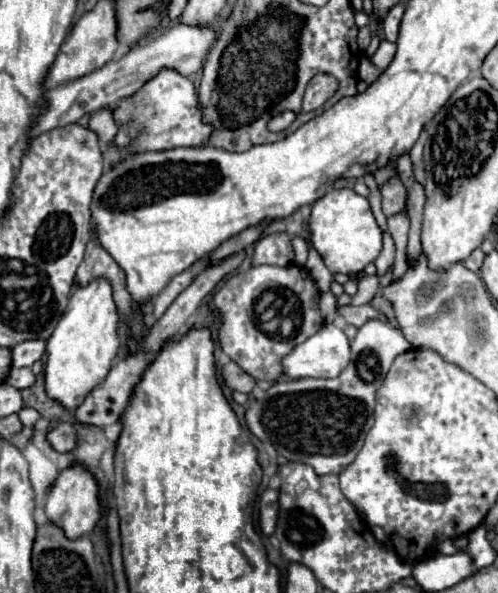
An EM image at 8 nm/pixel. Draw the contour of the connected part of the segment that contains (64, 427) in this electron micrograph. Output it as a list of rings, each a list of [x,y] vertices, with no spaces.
[[[59,422],[59,426],[53,428],[47,438],[55,450],[67,452],[75,446],[75,426],[71,422]]]

